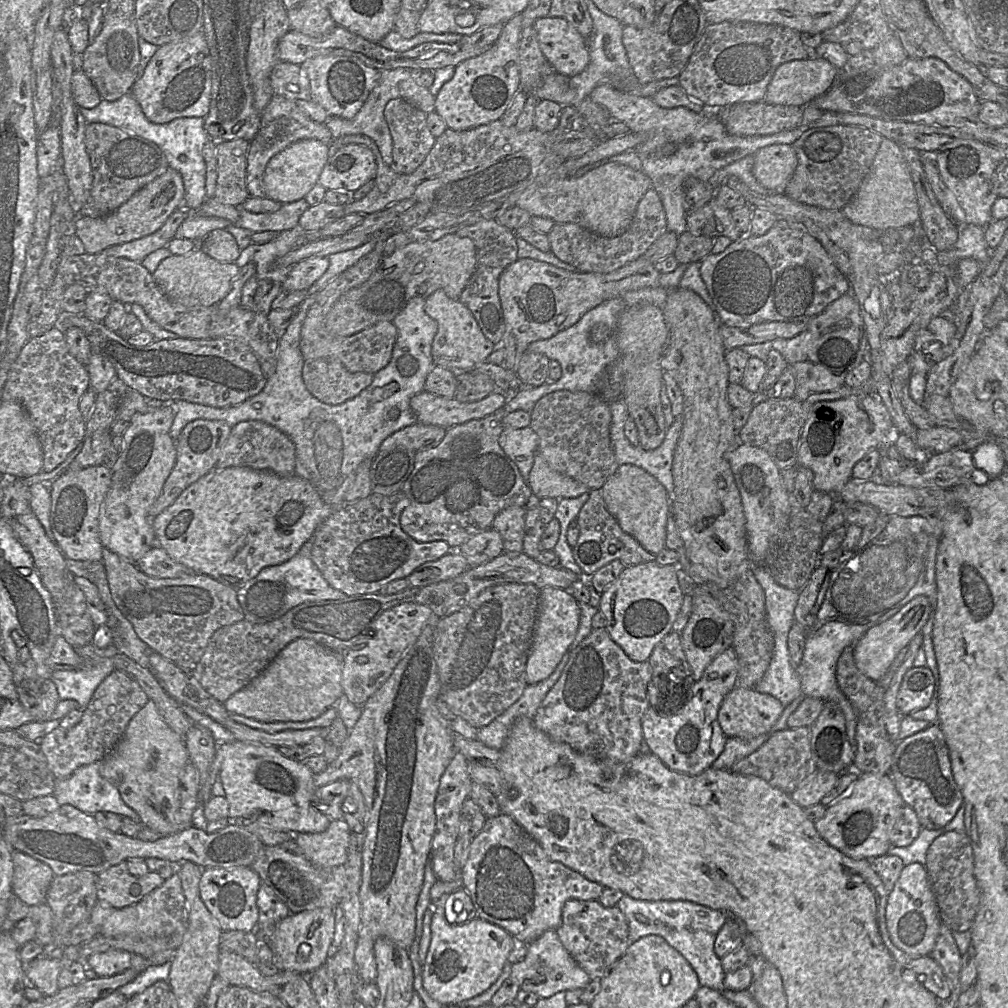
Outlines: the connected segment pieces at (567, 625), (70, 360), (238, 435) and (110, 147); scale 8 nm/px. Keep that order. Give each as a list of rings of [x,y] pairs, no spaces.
[[[545,587],[540,590],[538,616],[535,622],[530,651],[526,663],[527,684],[535,684],[548,678],[556,669],[577,633],[580,607],[570,590]]]
[[[56,327],[41,336],[30,338],[12,364],[2,390],[1,401],[19,402],[28,412],[43,449],[42,472],[53,471],[83,442],[87,422],[81,415],[79,402],[90,388],[89,381],[87,367],[69,353],[65,335]]]
[[[259,420],[242,421],[231,427],[215,468],[248,467],[282,476],[295,474],[295,445],[276,427]]]
[[[87,124],[85,144],[93,182],[87,201],[79,209],[79,215],[82,216],[98,218],[114,212],[138,190],[169,168],[166,156],[157,144],[112,125]]]

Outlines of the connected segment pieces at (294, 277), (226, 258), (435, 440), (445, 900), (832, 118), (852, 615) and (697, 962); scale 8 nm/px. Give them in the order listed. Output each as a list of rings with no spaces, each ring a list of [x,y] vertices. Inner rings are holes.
[[[312,257],[294,264],[283,283],[285,290],[307,291],[328,269],[328,257]]]
[[[226,229],[209,232],[198,242],[198,248],[213,259],[225,263],[235,263],[241,252],[235,237]]]
[[[416,422],[388,436],[380,445],[380,450],[388,450],[396,446],[418,451],[437,446],[446,433],[445,428],[437,425],[425,425]]]
[[[465,889],[442,895],[432,902],[435,911],[443,911],[449,923],[467,923],[477,917],[477,911],[470,895]]]
[[[601,84],[592,90],[590,99],[604,106],[613,120],[625,123],[630,132],[644,136],[644,141],[637,146],[636,152],[642,161],[642,170],[652,182],[666,213],[667,230],[677,236],[687,230],[685,211],[684,181],[695,177],[708,182],[719,169],[747,155],[753,154],[762,147],[772,144],[792,145],[804,132],[812,128],[838,125],[835,112],[824,111],[814,104],[803,107],[801,124],[787,131],[773,135],[737,136],[729,134],[724,125],[716,117],[716,110],[703,108],[703,112],[695,113],[686,107],[662,108],[652,97],[641,97]],[[666,143],[674,143],[676,152],[668,157],[656,156],[656,150]]]
[[[889,516],[886,527],[872,541],[862,548],[845,552],[837,568],[832,571],[816,622],[807,631],[803,658],[797,668],[801,692],[805,696],[812,696],[823,701],[833,701],[841,708],[845,718],[845,733],[853,746],[855,744],[857,712],[837,684],[837,661],[843,650],[847,646],[854,647],[863,634],[875,625],[874,621],[883,614],[882,611],[889,607],[902,607],[915,596],[921,595],[932,598],[933,609],[936,608],[935,563],[940,536],[940,520],[936,517]]]
[[[623,895],[616,906],[627,918],[629,945],[648,935],[662,937],[689,962],[697,974],[700,986],[722,993],[725,972],[721,958],[714,951],[714,942],[727,919],[727,913],[690,901],[644,901],[633,899],[628,895]]]

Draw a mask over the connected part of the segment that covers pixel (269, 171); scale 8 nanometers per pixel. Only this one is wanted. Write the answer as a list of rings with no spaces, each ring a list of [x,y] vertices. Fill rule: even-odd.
[[[315,139],[299,140],[291,144],[268,162],[263,176],[265,196],[280,203],[291,203],[304,198],[318,183],[328,158],[329,144]]]

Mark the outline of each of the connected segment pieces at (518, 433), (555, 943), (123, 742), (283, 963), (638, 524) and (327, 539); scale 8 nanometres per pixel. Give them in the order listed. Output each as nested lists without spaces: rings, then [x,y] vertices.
[[[530,426],[519,429],[504,427],[498,442],[528,484],[529,473],[539,445],[536,432]]]
[[[547,930],[528,943],[525,958],[512,965],[510,978],[521,990],[532,992],[540,998],[549,998],[558,992],[584,989],[591,981],[586,971],[565,949],[556,930]]]
[[[149,699],[132,717],[115,748],[99,761],[99,773],[117,788],[122,800],[138,814],[143,826],[167,836],[178,832],[175,814],[179,807],[179,777],[188,762],[184,737],[175,733],[166,724],[156,704]]]
[[[317,908],[291,913],[283,919],[270,936],[270,940],[263,940],[274,954],[274,962],[280,971],[291,971],[302,975],[310,975],[326,963],[332,952],[334,935],[334,909]]]
[[[633,464],[619,465],[602,487],[602,495],[610,514],[621,529],[635,538],[644,549],[657,555],[666,548],[667,519],[671,514],[671,496],[651,474]]]
[[[398,491],[391,495],[371,493],[365,498],[335,508],[310,538],[312,561],[330,586],[347,596],[377,593],[388,583],[407,578],[420,565],[437,560],[452,550],[445,541],[417,542],[402,530],[400,515],[408,504],[407,496]]]

